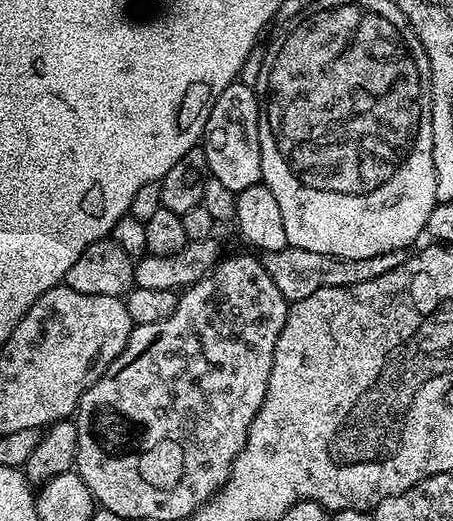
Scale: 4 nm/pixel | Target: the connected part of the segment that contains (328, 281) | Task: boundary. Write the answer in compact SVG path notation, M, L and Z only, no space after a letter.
M287 246L282 252L270 252L263 255L262 261L266 272L270 272L270 280L282 292L289 304L298 300L306 300L306 296L318 292L318 288L342 288L350 284L363 284L365 280L374 280L374 276L382 276L382 272L390 272L390 268L398 268L406 254L404 250L386 252L378 256L366 256L362 260L353 258L335 258L322 252L306 252L306 248Z

